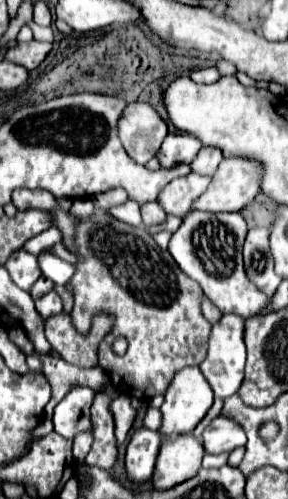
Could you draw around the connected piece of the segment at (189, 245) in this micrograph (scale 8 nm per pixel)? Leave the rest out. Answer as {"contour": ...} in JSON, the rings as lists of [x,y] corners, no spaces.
{"contour":[[[190,211],[180,229],[172,235],[168,251],[178,263],[178,267],[192,279],[196,279],[202,291],[212,299],[212,303],[222,313],[236,313],[242,317],[252,317],[270,301],[262,295],[256,285],[250,285],[244,273],[242,263],[242,245],[248,233],[246,221],[240,213],[208,213],[208,211]]]}

